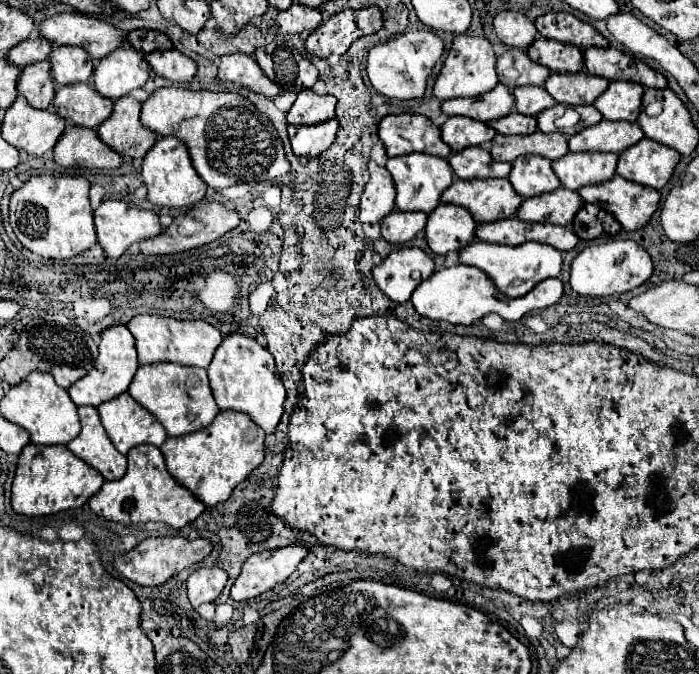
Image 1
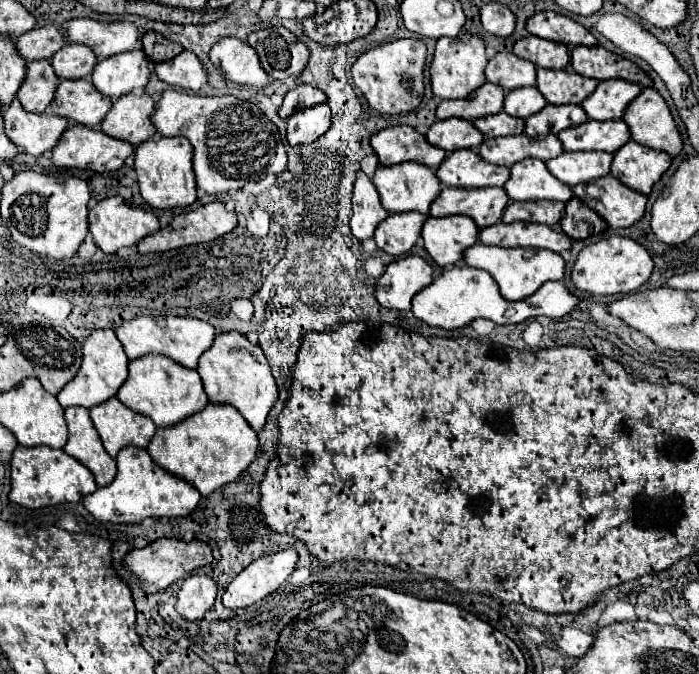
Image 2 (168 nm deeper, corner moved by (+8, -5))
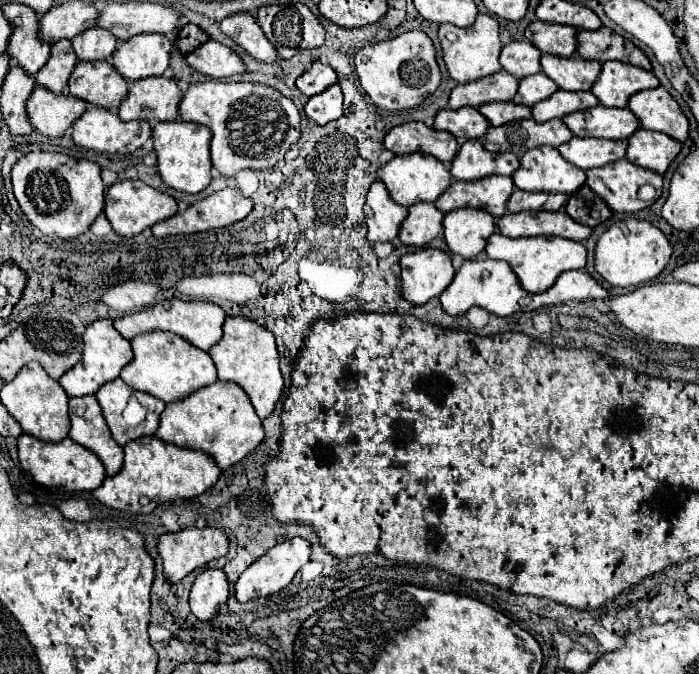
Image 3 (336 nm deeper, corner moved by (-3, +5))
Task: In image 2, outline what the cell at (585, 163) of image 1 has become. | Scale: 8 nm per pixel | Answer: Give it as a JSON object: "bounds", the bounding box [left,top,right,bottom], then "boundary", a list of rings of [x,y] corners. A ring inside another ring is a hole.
{"bounds":[547,152,613,186],"boundary":[[[563,152],[547,162],[549,172],[567,186],[587,184],[609,174],[613,156],[605,152]]]}

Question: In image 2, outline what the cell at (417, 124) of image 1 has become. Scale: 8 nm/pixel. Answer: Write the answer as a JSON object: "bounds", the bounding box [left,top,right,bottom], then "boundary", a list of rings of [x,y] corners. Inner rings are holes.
{"bounds":[371,124,445,168],"boundary":[[[407,124],[383,128],[371,138],[371,146],[383,166],[415,160],[429,168],[437,168],[445,158],[441,148],[429,146],[427,138]]]}

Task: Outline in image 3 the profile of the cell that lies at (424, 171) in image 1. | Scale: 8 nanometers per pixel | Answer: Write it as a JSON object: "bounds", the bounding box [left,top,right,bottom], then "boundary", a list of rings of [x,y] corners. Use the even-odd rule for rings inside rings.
{"bounds":[376,152,452,208],"boundary":[[[422,152],[394,156],[386,166],[382,166],[376,172],[376,176],[388,188],[390,198],[396,204],[406,206],[406,208],[412,206],[412,204],[418,204],[418,202],[434,202],[452,182],[450,170],[440,160],[436,160],[434,156],[428,156],[428,154],[422,154]]]}

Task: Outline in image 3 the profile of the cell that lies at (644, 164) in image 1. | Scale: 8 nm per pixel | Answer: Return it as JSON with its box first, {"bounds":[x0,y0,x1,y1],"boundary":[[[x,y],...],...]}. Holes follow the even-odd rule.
{"bounds":[626,128,682,174],"boundary":[[[638,128],[628,138],[628,154],[626,158],[632,164],[638,164],[642,168],[654,170],[658,174],[664,174],[670,166],[670,162],[678,156],[682,144],[662,132],[652,132]]]}

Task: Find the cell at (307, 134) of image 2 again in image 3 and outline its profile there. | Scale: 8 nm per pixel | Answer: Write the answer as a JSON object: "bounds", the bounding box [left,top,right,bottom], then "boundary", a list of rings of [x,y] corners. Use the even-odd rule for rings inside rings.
{"bounds":[304,84,342,124],"boundary":[[[332,84],[324,92],[312,96],[304,106],[306,116],[316,124],[328,124],[342,116],[342,92],[338,84]]]}

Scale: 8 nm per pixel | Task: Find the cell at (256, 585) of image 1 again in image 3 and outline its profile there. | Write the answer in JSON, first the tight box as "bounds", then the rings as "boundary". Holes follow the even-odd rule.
{"bounds":[236,538,310,602],"boundary":[[[292,538],[284,540],[282,544],[270,548],[262,558],[258,558],[254,564],[250,564],[236,582],[236,600],[238,602],[250,602],[254,598],[262,598],[268,594],[274,594],[288,586],[294,578],[294,574],[308,562],[310,558],[310,544],[304,538]]]}

